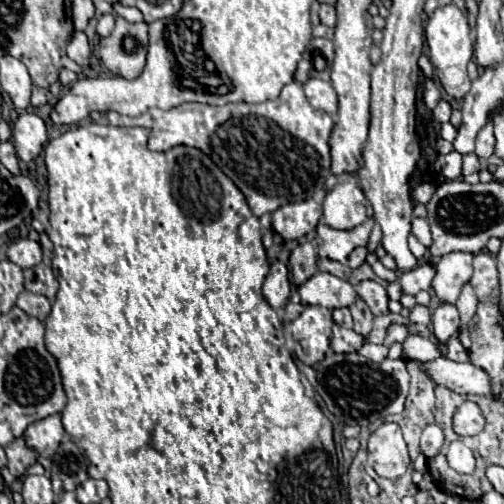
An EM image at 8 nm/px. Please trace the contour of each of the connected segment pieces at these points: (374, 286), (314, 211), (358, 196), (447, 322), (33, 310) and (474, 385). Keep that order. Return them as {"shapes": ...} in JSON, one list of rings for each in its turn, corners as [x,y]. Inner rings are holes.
{"shapes":[[[[362,281],[358,285],[358,295],[366,301],[366,305],[370,307],[370,311],[374,315],[390,313],[388,311],[388,295],[386,295],[386,289],[380,283],[376,283],[376,281]]],[[[314,199],[300,203],[288,203],[272,213],[272,229],[282,239],[300,239],[312,229],[316,229],[318,219],[322,219],[322,207]]],[[[356,179],[340,181],[324,197],[324,221],[334,229],[350,231],[368,219],[366,205],[368,199],[364,197]]],[[[438,305],[432,315],[432,335],[440,345],[446,345],[448,339],[458,331],[458,311],[454,305]]],[[[22,291],[22,295],[18,295],[16,305],[24,313],[28,313],[30,317],[36,317],[38,321],[44,321],[50,313],[50,301],[42,295],[36,295],[36,293],[30,293],[30,291]]],[[[438,357],[434,361],[424,361],[420,367],[426,375],[430,375],[434,385],[442,385],[458,395],[490,395],[488,375],[470,361],[454,363],[446,357]]]]}

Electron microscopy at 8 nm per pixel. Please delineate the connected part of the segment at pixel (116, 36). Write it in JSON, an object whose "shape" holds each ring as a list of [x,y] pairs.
{"shape":[[[116,17],[114,31],[98,45],[102,65],[124,79],[136,79],[146,63],[148,25]]]}

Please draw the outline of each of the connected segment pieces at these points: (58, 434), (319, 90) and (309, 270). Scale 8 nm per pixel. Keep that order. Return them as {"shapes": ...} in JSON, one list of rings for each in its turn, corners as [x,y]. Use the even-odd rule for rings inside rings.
{"shapes":[[[[50,415],[42,421],[32,423],[24,433],[26,445],[38,453],[38,457],[52,457],[64,439],[64,427],[60,415]]],[[[308,79],[304,85],[304,95],[310,101],[312,107],[326,111],[328,115],[336,113],[338,107],[338,97],[332,87],[332,83],[322,81],[322,79]]],[[[300,243],[290,253],[290,271],[296,285],[302,285],[316,273],[316,247],[312,243]]]]}

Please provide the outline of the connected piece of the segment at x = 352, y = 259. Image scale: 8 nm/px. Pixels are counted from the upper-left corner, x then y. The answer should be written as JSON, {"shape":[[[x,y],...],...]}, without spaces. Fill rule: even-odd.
{"shape":[[[356,247],[356,249],[350,253],[350,257],[348,257],[348,267],[352,267],[352,269],[360,267],[360,265],[364,263],[364,259],[366,259],[366,253],[368,253],[366,247]]]}

